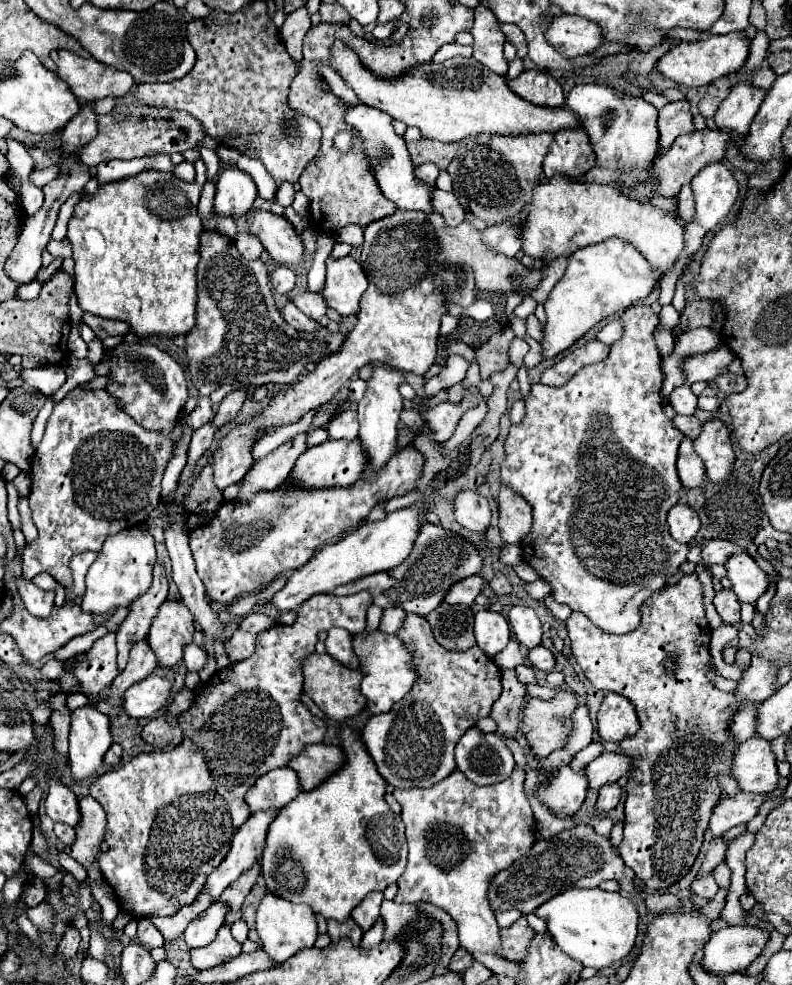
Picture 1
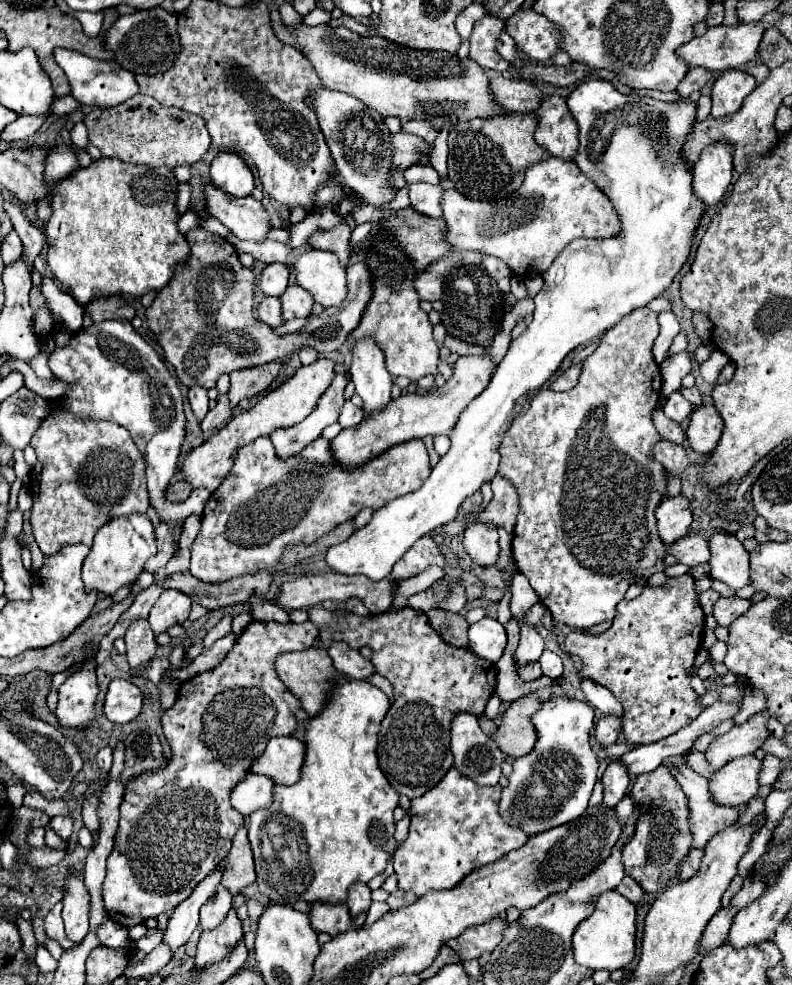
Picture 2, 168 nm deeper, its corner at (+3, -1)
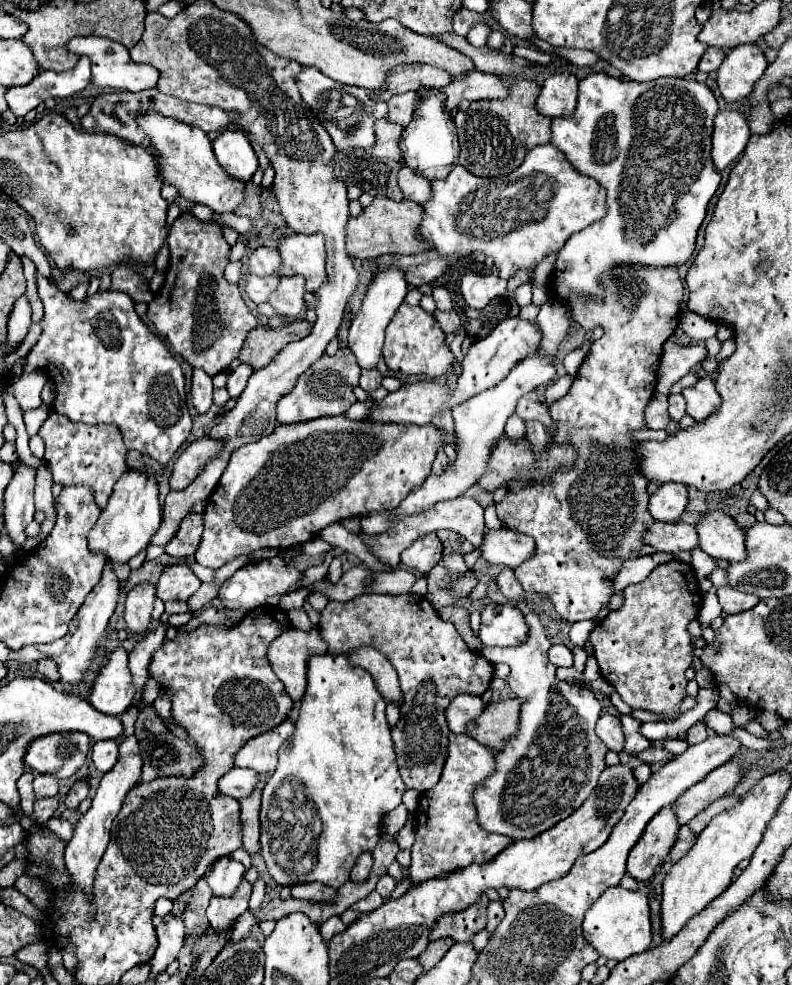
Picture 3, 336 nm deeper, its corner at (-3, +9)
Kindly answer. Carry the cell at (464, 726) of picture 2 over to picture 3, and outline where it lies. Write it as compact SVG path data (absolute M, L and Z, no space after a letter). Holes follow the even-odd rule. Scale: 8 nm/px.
M462 693L458 697L454 697L454 701L450 701L448 709L446 709L446 721L448 727L454 733L466 733L466 725L470 721L474 721L484 709L484 701L476 695L468 695Z

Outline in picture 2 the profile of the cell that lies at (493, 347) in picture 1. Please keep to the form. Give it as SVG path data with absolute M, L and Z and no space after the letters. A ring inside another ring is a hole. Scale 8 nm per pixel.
M446 337L444 345L446 345L452 353L458 353L458 355L482 355L482 353L486 353L484 347L480 347L480 345L472 345L472 343L454 339L454 337Z

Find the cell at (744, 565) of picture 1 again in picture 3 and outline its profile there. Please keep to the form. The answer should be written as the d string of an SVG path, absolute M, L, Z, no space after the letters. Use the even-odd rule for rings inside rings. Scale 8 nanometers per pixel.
M710 511L694 527L698 529L698 547L710 557L724 561L746 559L744 531L726 513Z

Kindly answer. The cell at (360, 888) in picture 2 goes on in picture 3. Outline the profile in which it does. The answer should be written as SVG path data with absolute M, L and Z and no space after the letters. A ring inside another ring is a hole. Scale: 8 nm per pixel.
M362 853L362 857L358 857L358 861L356 861L354 869L352 869L350 879L356 881L356 883L358 881L366 881L370 869L372 869L372 855L370 853Z

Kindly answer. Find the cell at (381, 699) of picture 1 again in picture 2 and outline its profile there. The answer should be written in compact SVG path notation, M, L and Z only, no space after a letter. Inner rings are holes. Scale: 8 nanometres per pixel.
M344 681L330 691L326 709L306 725L306 761L300 783L276 785L274 803L254 811L248 817L248 839L254 851L258 887L272 903L290 905L298 899L308 903L346 903L348 887L356 881L368 883L386 871L386 865L396 851L392 817L398 805L398 793L378 767L376 735L380 721L390 709L390 699L378 687L366 681Z

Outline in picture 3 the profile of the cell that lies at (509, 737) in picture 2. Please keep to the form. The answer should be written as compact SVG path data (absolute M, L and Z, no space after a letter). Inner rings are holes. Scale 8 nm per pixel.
M502 699L496 703L488 703L478 719L466 727L466 733L474 737L478 743L490 749L502 749L506 739L516 733L518 729L518 713L520 713L520 699Z

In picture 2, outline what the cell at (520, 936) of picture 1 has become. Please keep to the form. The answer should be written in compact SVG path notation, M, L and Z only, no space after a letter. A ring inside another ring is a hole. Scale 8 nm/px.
M492 919L484 925L466 929L460 937L448 941L446 945L452 947L462 961L478 959L482 953L492 953L494 947L500 943L504 931L508 929L506 919Z

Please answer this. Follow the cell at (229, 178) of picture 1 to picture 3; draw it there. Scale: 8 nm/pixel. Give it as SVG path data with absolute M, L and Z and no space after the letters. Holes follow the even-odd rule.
M224 129L212 145L218 163L234 179L248 181L258 169L256 153L242 129Z

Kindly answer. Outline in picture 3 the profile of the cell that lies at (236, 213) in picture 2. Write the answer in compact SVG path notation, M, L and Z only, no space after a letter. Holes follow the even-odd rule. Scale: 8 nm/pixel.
M142 113L136 117L136 121L140 121L140 129L150 137L154 157L158 159L158 175L164 183L174 185L180 197L192 203L206 205L216 213L236 211L236 207L244 199L246 185L244 181L238 181L224 173L214 157L212 141L202 129L174 121L172 117L164 117L160 113Z

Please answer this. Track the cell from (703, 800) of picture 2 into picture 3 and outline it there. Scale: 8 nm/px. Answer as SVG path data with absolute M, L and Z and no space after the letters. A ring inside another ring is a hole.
M650 747L650 749L642 751L642 753L638 753L636 759L640 759L640 761L650 765L650 763L666 763L668 759L672 759L672 755L668 751L664 751L662 747Z

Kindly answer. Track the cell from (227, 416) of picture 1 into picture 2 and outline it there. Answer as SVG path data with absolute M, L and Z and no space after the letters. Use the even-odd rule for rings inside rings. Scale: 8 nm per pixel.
M274 361L274 363L262 365L262 367L232 371L230 373L230 391L228 391L232 409L236 409L242 399L258 397L258 395L266 393L270 387L274 387L274 383L280 375L280 369L282 369L282 363Z

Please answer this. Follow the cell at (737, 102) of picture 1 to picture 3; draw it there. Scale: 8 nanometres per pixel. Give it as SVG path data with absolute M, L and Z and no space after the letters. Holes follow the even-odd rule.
M738 45L738 49L732 49L716 77L724 101L734 103L748 97L766 67L768 61L758 45Z

